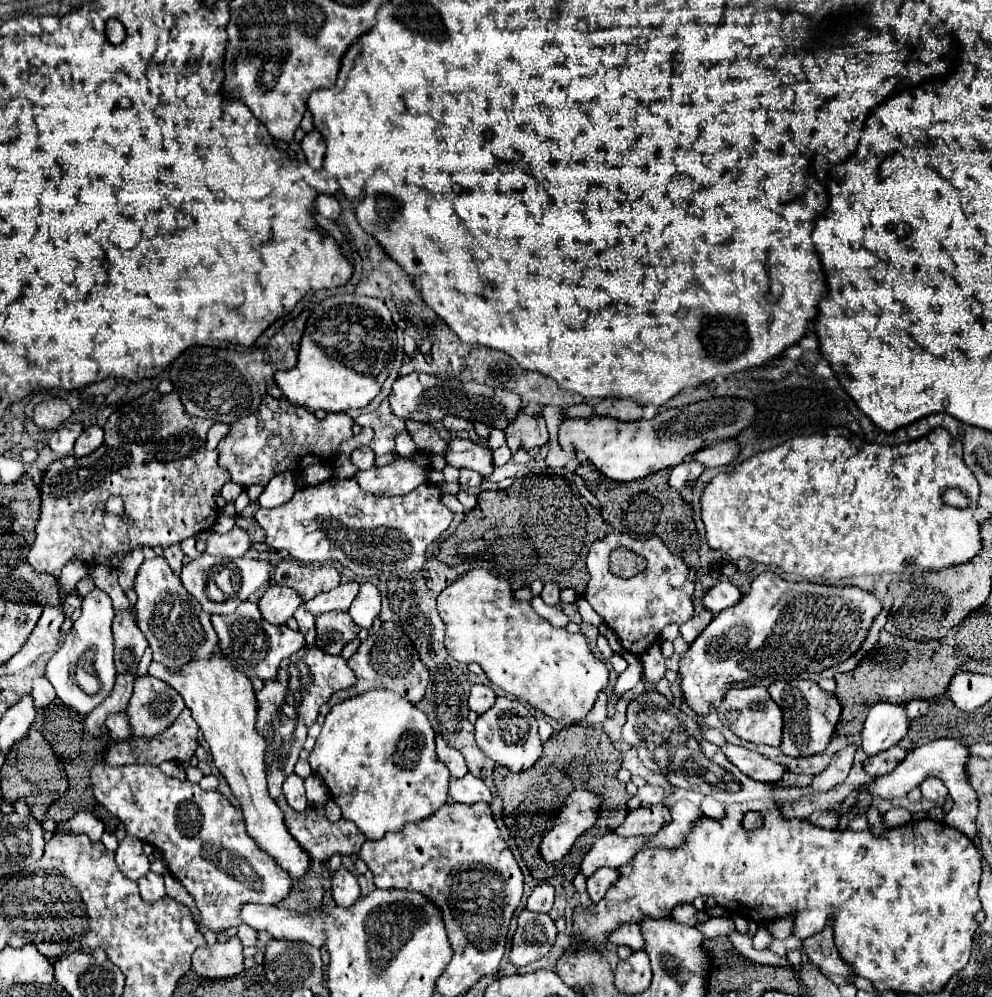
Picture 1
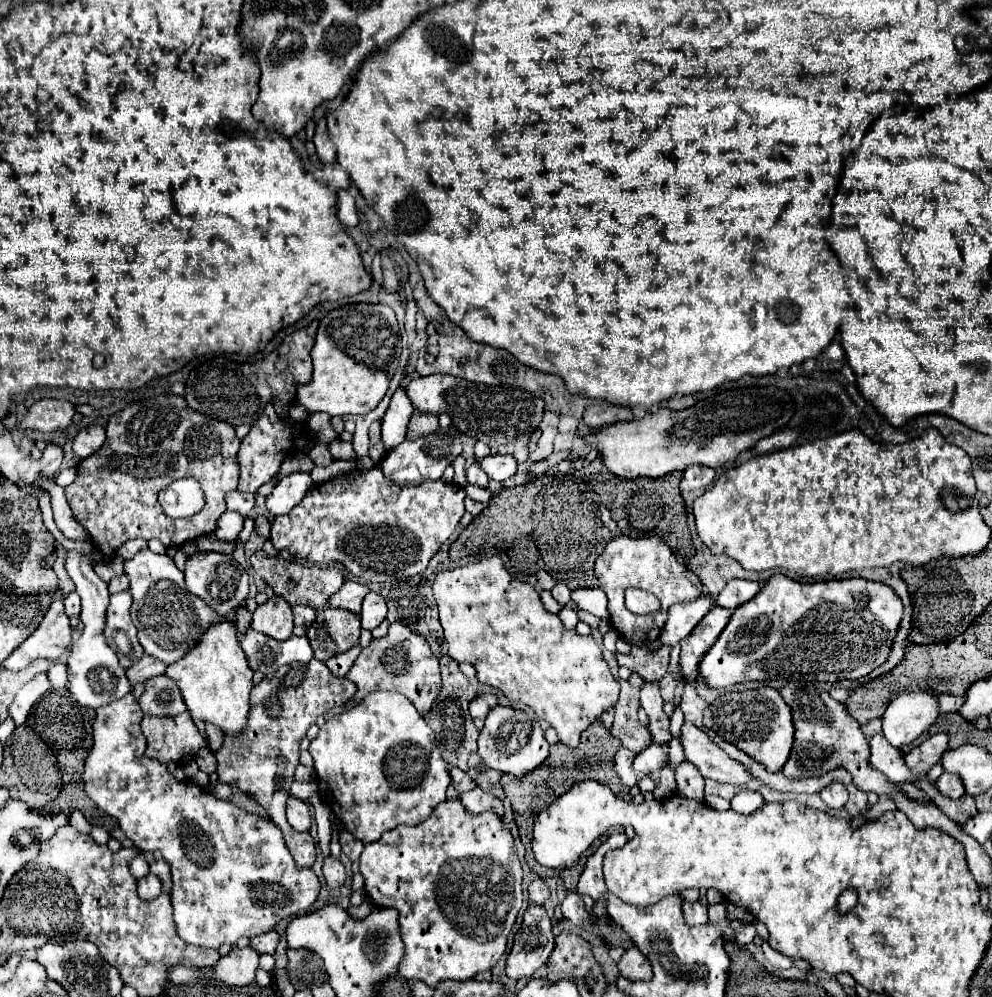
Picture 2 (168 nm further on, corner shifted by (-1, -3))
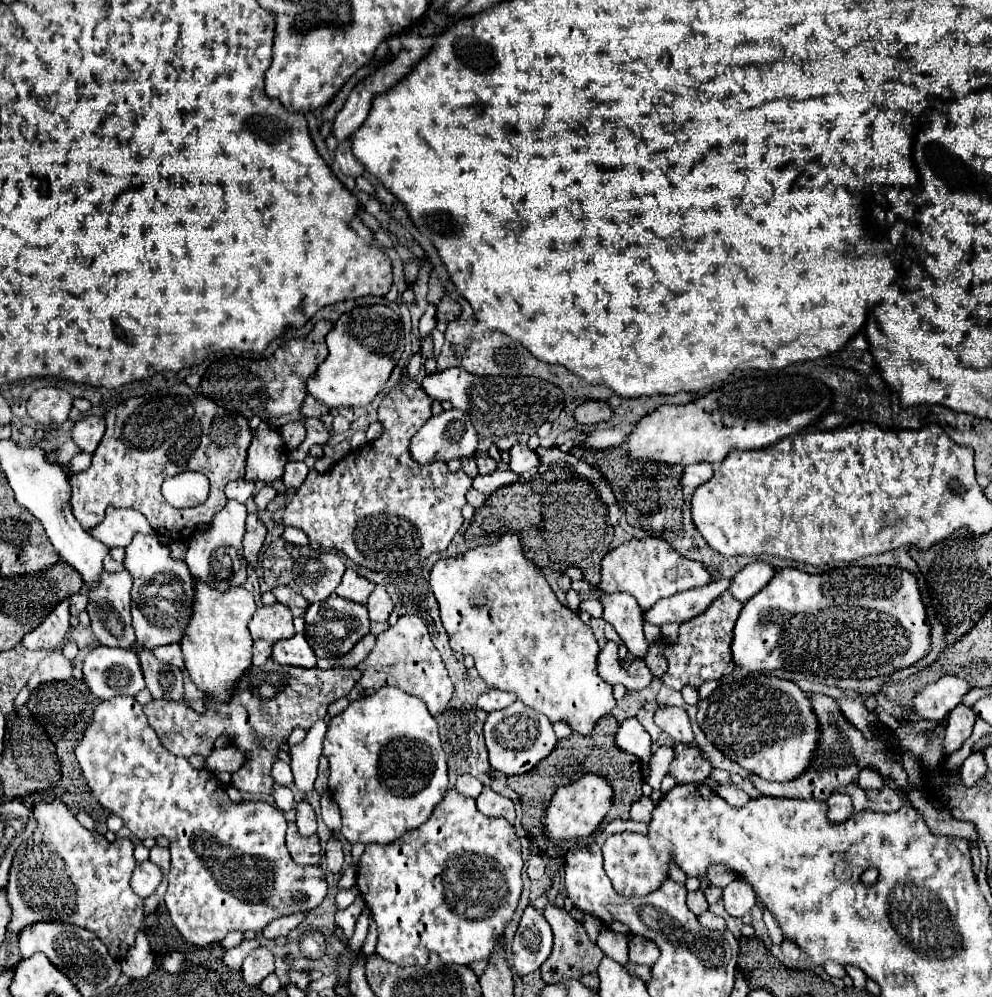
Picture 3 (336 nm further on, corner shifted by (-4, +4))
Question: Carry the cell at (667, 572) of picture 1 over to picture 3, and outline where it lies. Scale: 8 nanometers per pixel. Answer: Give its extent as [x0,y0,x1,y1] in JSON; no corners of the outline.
[601,538,709,612]

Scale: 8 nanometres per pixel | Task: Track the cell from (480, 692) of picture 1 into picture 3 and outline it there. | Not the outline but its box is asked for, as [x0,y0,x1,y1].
[477,690,515,712]

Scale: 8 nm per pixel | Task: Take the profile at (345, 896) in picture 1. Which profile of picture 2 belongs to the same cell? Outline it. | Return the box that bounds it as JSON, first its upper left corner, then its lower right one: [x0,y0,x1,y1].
[322,855,346,889]

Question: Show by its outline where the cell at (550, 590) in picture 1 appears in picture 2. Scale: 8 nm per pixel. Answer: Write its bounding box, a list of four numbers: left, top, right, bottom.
[552,583,570,607]

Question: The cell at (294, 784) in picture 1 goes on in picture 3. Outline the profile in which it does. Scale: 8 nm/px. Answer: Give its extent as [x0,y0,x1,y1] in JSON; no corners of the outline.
[295,800,317,836]

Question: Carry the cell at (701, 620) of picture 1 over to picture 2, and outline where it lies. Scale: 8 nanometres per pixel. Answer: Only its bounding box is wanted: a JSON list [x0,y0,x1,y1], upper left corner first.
[680,605,732,681]

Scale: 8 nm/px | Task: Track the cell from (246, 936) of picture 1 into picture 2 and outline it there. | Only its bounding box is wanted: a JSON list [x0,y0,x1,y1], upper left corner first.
[250,931,280,955]

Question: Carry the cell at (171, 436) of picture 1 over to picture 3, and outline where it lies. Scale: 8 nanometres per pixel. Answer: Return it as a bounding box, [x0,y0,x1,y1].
[69,384,253,542]

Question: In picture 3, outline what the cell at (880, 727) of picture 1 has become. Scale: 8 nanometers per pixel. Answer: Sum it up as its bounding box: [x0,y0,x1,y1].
[913,676,969,720]

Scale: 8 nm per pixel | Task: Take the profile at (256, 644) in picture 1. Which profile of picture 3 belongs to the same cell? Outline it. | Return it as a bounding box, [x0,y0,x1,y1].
[269,634,317,668]

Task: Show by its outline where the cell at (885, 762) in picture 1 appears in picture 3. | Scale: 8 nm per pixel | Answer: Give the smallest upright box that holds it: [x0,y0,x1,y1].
[943,704,975,754]

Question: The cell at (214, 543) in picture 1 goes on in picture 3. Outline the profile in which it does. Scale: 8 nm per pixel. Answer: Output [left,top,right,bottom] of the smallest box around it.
[253,486,275,510]

